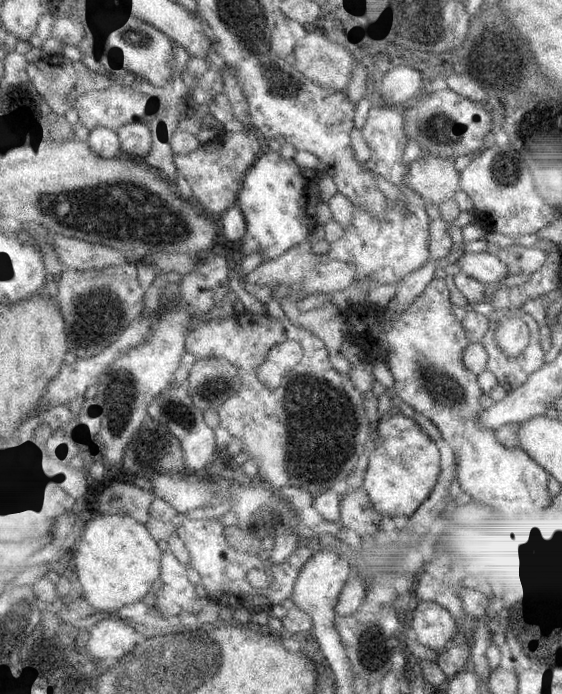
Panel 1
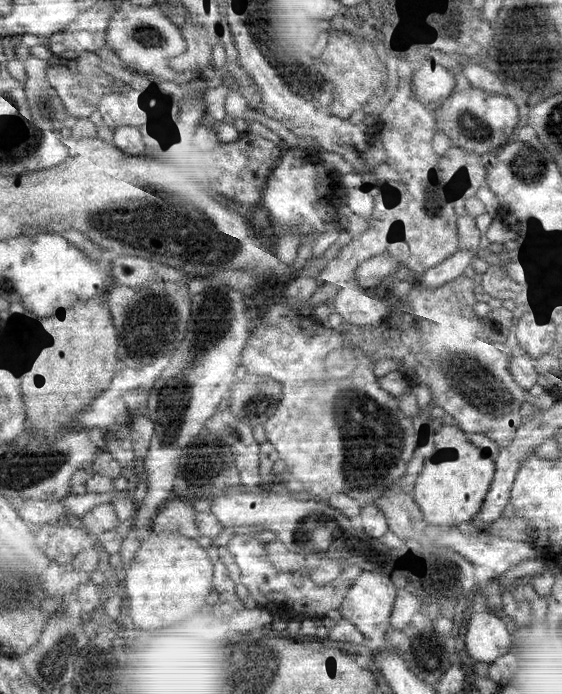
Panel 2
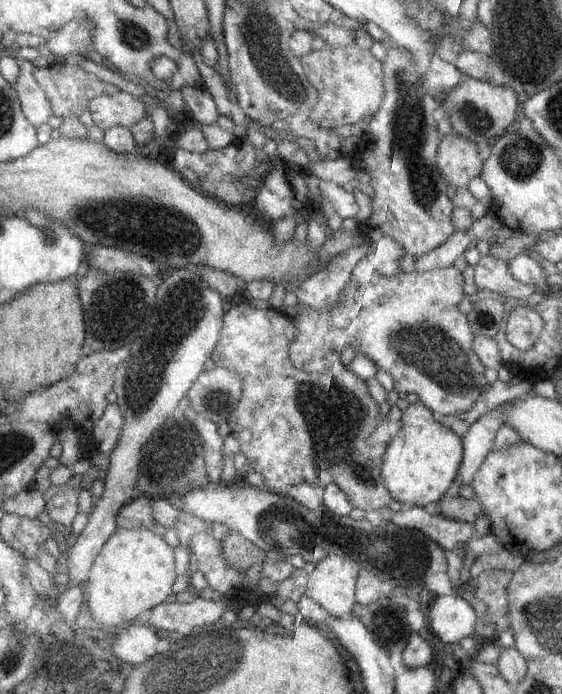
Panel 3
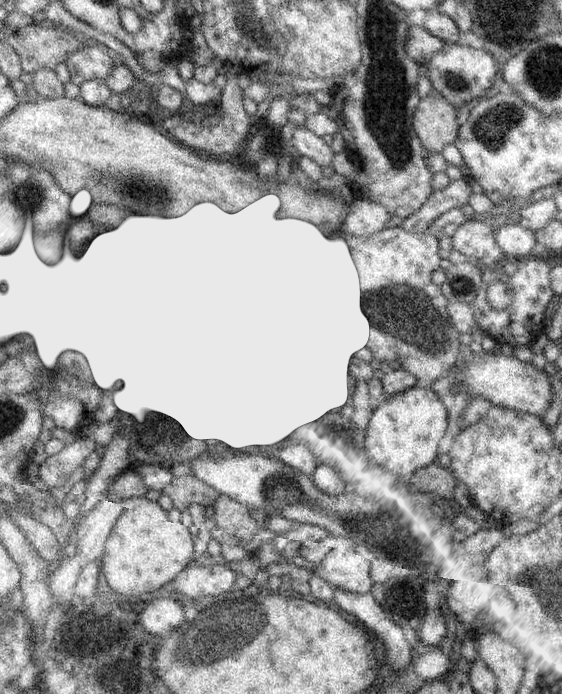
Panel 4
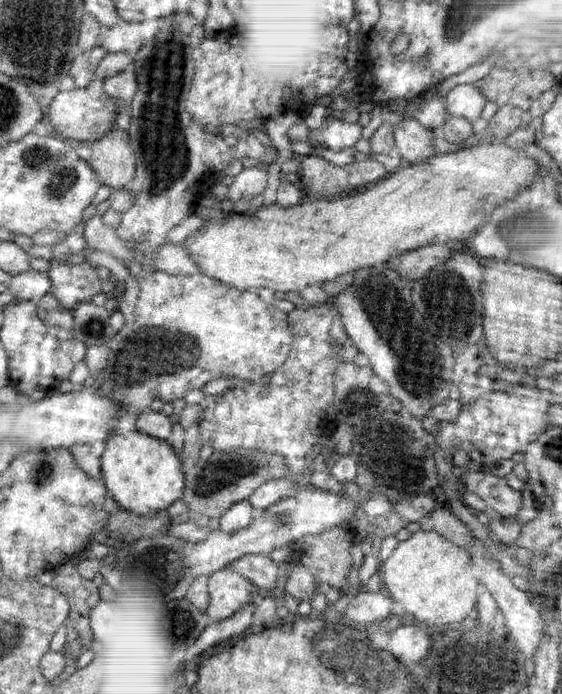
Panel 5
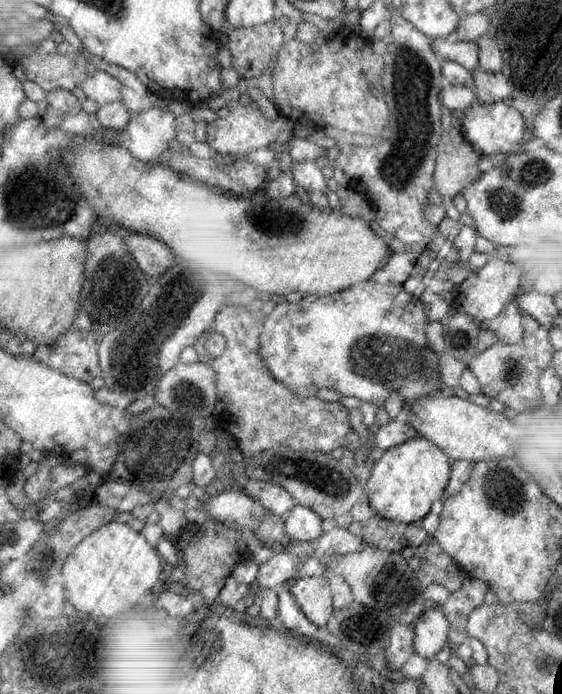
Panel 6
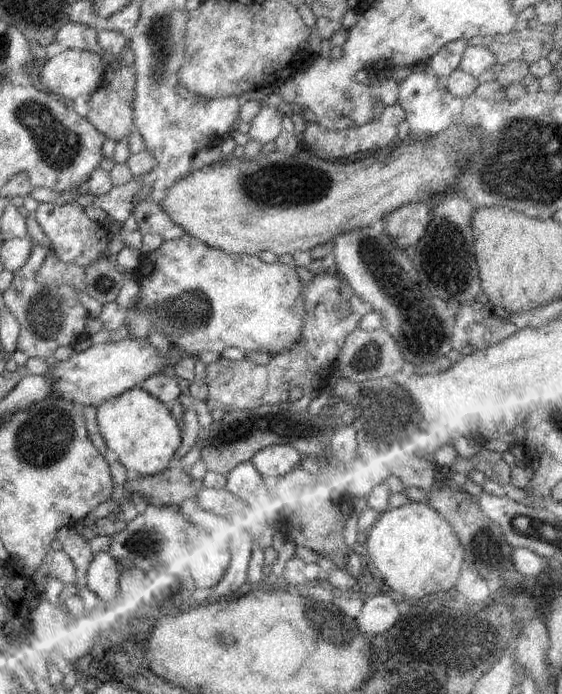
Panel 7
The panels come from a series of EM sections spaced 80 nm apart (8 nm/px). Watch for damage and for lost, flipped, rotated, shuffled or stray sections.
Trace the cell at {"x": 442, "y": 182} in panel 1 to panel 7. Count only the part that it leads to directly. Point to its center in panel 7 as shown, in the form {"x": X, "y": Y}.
{"x": 111, "y": 104}

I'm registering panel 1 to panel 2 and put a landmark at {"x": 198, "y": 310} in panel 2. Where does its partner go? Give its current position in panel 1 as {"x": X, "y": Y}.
{"x": 151, "y": 296}

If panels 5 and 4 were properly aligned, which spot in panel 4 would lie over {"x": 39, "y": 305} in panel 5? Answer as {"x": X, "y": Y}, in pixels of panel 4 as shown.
{"x": 512, "y": 262}

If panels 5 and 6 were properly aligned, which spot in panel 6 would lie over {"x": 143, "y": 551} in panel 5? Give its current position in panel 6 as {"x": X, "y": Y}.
{"x": 397, "y": 561}

